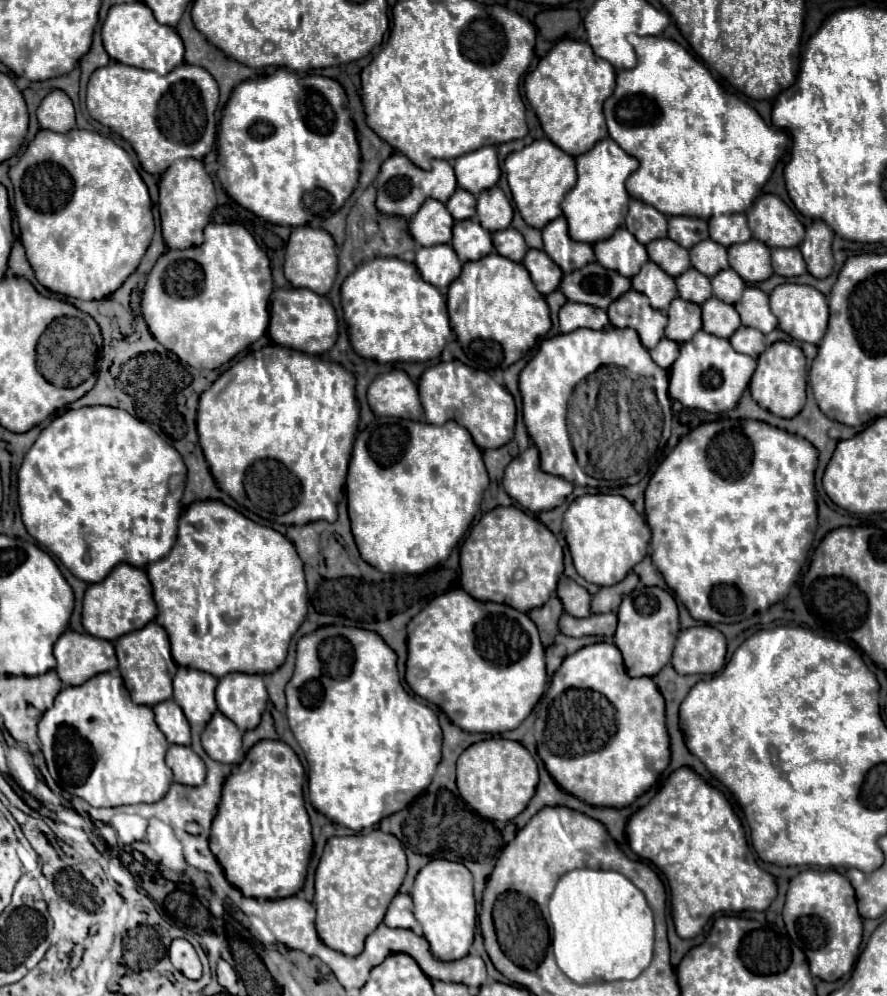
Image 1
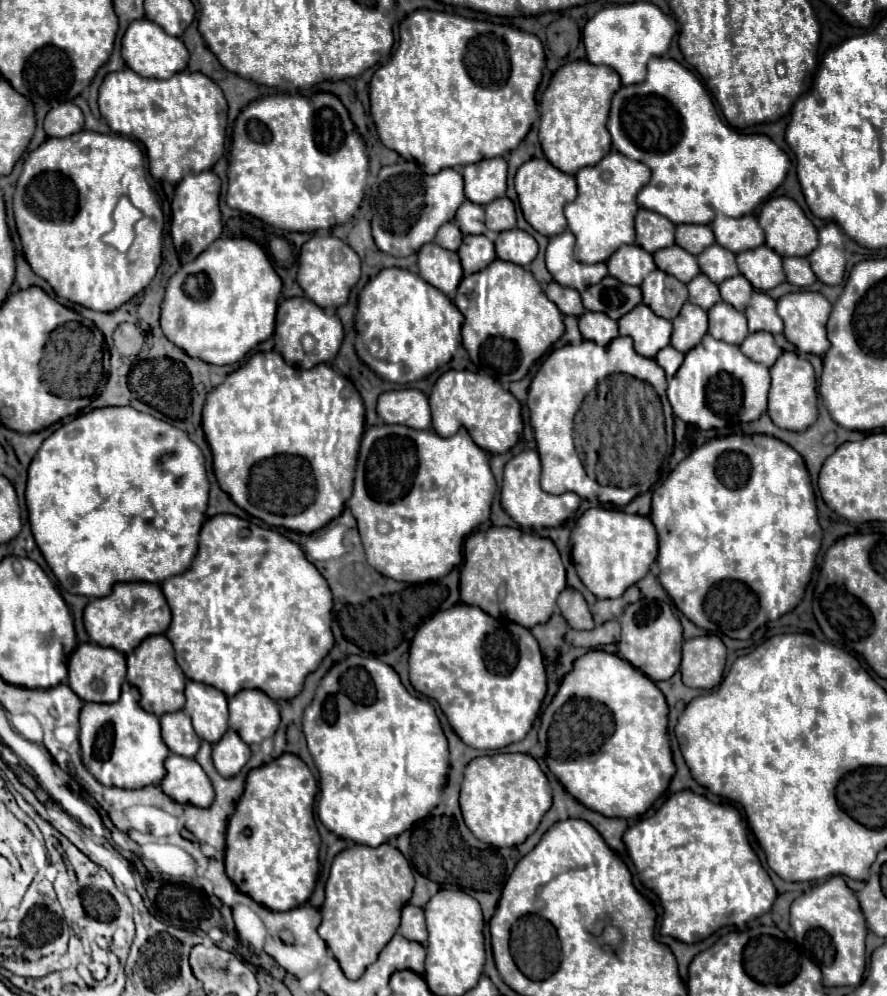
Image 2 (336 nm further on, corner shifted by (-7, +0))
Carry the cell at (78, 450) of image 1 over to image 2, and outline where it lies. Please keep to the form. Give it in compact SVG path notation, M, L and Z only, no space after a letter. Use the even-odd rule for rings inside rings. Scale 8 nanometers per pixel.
M102 407L102 409L92 409L86 415L78 415L74 421L62 425L60 429L56 429L38 449L36 457L32 459L30 467L28 467L28 485L26 485L26 507L28 507L28 519L32 525L32 535L46 559L46 563L50 565L52 573L56 575L58 583L70 591L70 593L78 593L78 595L86 595L86 597L104 597L112 593L114 583L120 581L148 581L148 583L162 583L164 579L184 573L190 563L192 557L196 555L198 549L198 533L200 527L204 523L204 511L208 507L208 477L206 477L206 469L204 469L204 459L202 459L202 451L198 449L196 443L190 441L190 437L172 427L170 423L156 419L148 413L140 413L132 407Z

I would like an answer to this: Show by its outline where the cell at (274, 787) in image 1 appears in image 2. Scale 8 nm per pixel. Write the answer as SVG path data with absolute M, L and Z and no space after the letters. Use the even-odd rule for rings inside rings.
M284 753L274 761L256 767L246 777L244 793L238 801L236 813L230 817L226 831L226 875L234 885L250 895L256 903L272 911L290 911L306 903L314 891L318 875L318 847L320 835L314 823L314 797L318 785L306 763L292 753Z

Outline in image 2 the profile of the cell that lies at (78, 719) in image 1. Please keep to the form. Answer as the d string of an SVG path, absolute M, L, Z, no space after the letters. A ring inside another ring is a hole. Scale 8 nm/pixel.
M124 683L116 703L84 703L80 711L82 763L92 777L106 787L142 789L158 785L166 775L164 759L170 751L162 741L160 721L156 715L146 713L138 701L140 691L134 685Z

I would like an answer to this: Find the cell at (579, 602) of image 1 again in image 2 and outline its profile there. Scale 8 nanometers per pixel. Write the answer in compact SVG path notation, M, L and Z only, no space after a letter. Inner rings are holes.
M566 587L558 597L558 607L570 627L574 627L574 629L592 629L594 627L592 613L580 591Z

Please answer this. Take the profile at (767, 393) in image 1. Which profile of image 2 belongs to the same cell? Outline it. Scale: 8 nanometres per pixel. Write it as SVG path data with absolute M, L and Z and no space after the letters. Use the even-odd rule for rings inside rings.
M782 353L776 363L770 367L772 387L768 393L768 415L780 429L788 431L804 431L818 417L816 407L816 377L808 359L798 353Z

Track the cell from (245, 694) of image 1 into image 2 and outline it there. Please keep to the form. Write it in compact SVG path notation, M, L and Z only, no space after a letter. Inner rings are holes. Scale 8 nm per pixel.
M242 689L228 697L230 727L244 739L244 743L262 743L270 739L278 725L280 713L276 701L260 689Z

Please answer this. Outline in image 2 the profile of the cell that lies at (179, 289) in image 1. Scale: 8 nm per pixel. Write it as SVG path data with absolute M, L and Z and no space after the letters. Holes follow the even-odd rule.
M220 237L208 247L208 251L200 253L196 261L184 263L168 279L166 295L162 299L160 327L164 335L180 349L184 349L190 357L198 357L212 365L238 363L246 357L248 351L252 351L258 343L266 341L274 333L274 317L280 289L282 281L258 243L246 237Z

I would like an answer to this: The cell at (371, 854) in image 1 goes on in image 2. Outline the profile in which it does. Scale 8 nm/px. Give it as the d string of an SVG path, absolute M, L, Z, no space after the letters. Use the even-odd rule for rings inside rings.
M382 843L380 847L352 845L334 857L326 881L326 899L320 907L322 923L318 935L326 941L348 979L358 979L392 939L400 925L400 911L412 897L412 889L412 869L406 857L390 843Z

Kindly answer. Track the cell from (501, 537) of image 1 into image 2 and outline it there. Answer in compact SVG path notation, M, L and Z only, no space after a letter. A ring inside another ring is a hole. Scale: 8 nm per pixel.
M490 527L486 531L472 533L464 543L464 565L460 577L460 599L462 603L476 605L488 615L504 615L524 627L534 627L546 623L556 609L556 597L566 589L566 569L562 565L560 553L552 539L540 537L536 533L524 533L516 527Z

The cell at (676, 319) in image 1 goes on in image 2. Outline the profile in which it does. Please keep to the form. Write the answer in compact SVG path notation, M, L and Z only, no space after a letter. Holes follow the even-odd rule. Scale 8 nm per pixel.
M684 303L680 315L672 323L674 323L674 331L672 331L670 343L672 343L672 347L676 347L682 353L696 347L696 343L700 343L700 339L708 331L706 311L692 303Z

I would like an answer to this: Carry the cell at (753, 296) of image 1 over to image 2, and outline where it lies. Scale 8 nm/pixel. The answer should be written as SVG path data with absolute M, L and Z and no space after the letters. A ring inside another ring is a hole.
M754 291L750 305L746 307L748 329L754 331L768 331L772 335L782 333L782 319L776 313L776 301L762 291Z

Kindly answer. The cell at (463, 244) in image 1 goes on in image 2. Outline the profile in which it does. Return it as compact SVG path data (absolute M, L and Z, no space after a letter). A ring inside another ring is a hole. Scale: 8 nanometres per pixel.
M464 235L458 255L464 267L464 275L470 275L472 271L480 271L496 259L494 243L486 235Z

